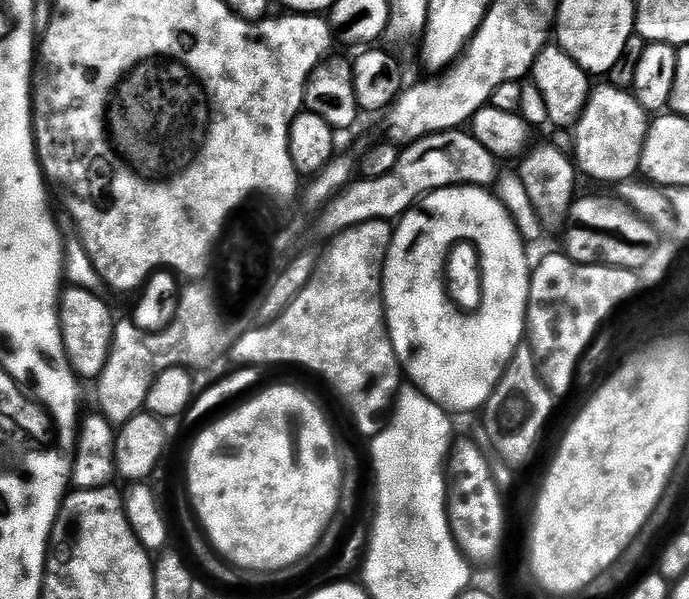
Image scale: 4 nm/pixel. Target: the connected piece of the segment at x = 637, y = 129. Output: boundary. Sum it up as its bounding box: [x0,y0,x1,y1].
[574,84,649,186]

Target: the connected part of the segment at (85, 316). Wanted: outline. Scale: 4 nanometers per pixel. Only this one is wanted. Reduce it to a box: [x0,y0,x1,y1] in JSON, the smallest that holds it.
[60,286,114,381]

